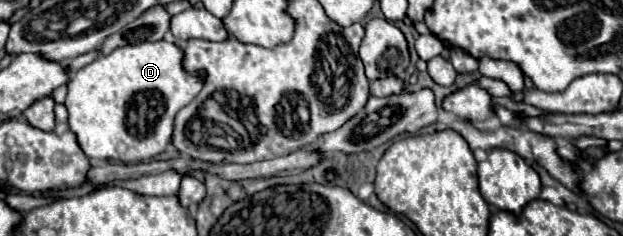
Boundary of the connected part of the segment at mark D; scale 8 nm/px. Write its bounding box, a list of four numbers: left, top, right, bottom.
[67,40,203,164]

